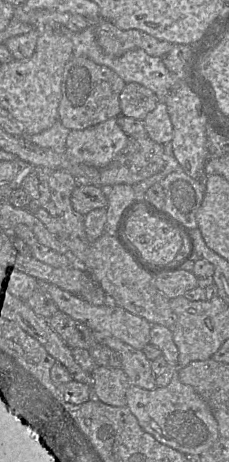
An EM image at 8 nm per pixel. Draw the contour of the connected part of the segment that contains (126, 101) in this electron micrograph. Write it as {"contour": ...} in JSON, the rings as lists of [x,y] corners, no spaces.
{"contour":[[[126,83],[119,96],[121,115],[144,120],[159,101],[156,94],[143,85]]]}

